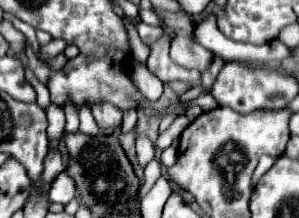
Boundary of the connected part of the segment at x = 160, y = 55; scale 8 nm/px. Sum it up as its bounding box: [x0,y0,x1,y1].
[147,35,201,85]

